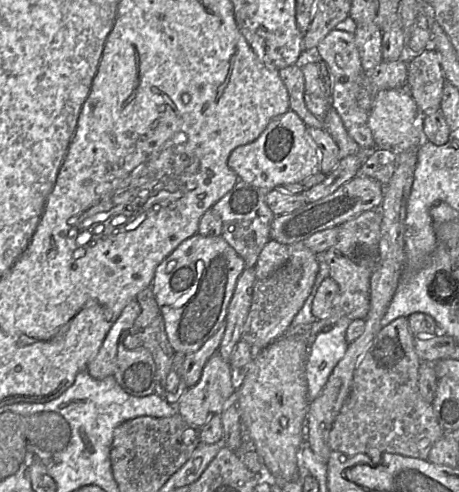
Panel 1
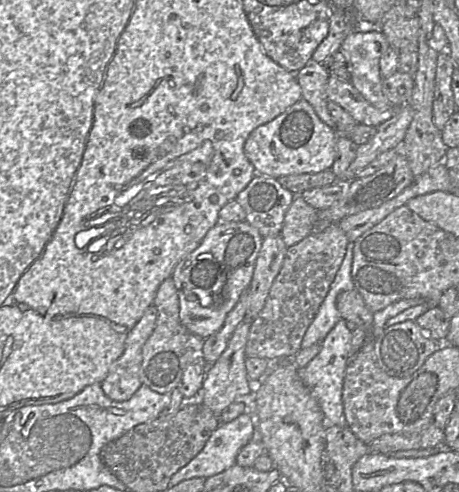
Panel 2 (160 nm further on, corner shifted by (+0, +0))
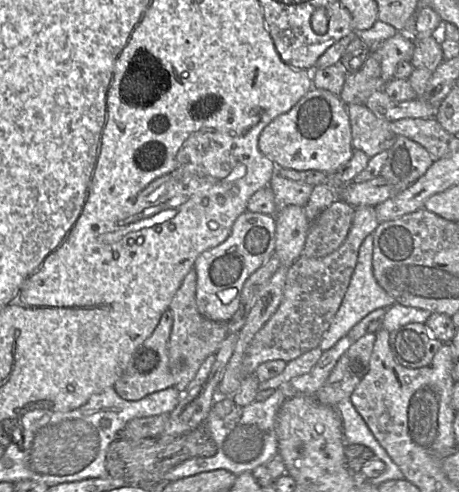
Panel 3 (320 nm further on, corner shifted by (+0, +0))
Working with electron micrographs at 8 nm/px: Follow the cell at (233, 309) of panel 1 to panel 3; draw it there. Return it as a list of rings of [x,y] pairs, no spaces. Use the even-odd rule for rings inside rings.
[[[289,205],[277,212],[274,254],[280,266],[290,267],[302,254],[311,222],[305,215],[304,206]]]

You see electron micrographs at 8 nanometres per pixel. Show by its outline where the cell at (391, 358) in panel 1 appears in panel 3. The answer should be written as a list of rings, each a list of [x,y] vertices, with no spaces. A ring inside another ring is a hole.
[[[423,323],[406,324],[389,332],[389,347],[393,358],[406,368],[427,366],[442,345]]]

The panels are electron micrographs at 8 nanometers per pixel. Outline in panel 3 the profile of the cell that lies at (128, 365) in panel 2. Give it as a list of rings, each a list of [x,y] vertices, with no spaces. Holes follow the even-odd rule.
[[[168,310],[164,311],[153,333],[134,352],[124,375],[113,386],[121,398],[127,401],[138,401],[154,392],[174,387],[175,380],[169,368],[168,355],[172,324],[172,313]]]

